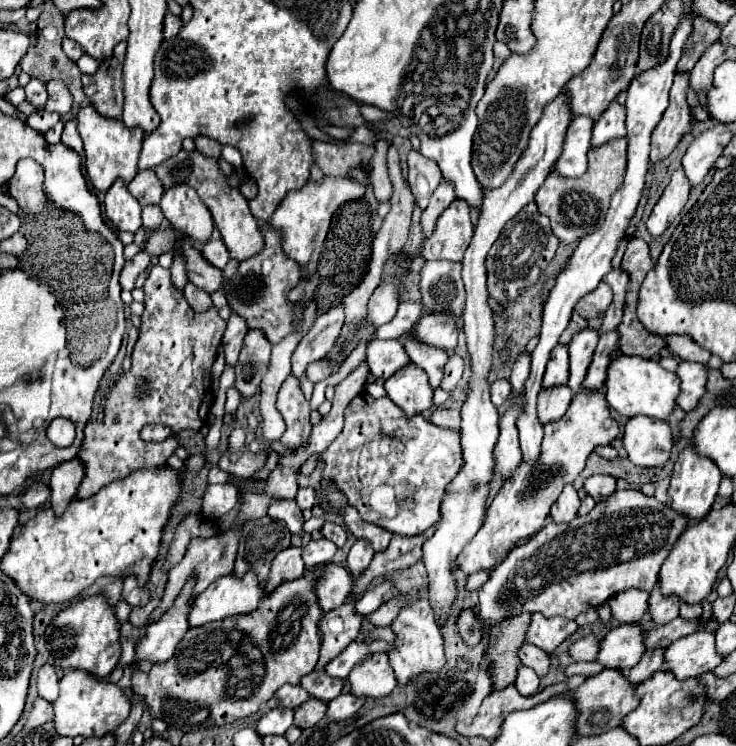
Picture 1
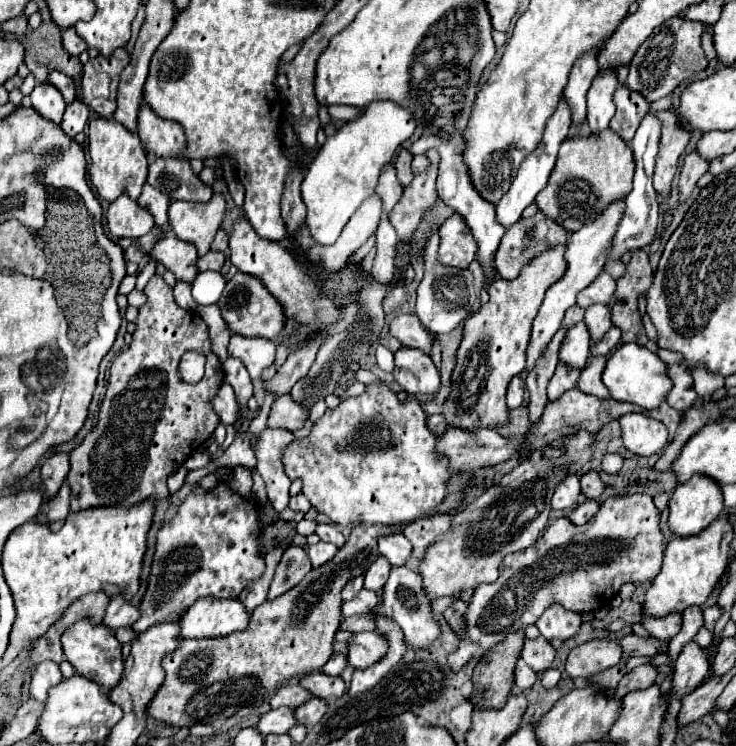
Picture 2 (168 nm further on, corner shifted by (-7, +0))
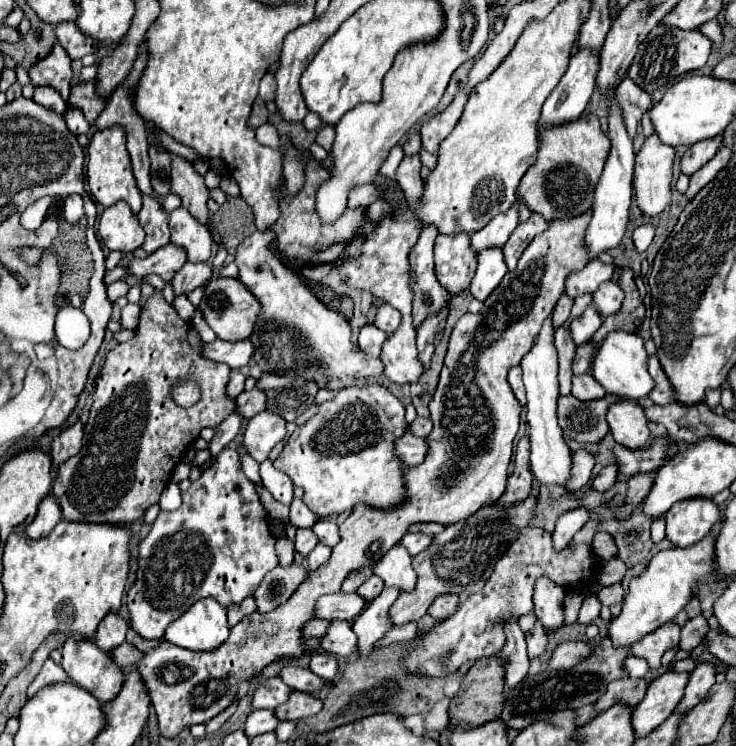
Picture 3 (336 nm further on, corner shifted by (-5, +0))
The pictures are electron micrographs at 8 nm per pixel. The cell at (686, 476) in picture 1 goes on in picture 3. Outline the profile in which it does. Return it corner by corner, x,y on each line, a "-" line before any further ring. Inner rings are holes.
682,499
666,513
666,537
674,547
688,547
706,537
718,519
720,509
712,499

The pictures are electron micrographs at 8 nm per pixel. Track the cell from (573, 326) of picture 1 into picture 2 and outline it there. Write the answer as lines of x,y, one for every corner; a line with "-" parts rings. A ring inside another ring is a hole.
574,305
574,307
570,307
570,309
566,311
562,325
564,325
566,329
570,329
574,323
578,323
578,321
582,321
582,319
584,319
584,309
578,307
578,305

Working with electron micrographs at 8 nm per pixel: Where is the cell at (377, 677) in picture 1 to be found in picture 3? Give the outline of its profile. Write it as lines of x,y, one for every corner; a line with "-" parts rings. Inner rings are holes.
332,621
328,633
322,639
322,647
326,651
342,655
342,657
356,653
358,643
356,643
356,633
352,631
352,623
348,623
348,621
336,621
334,623

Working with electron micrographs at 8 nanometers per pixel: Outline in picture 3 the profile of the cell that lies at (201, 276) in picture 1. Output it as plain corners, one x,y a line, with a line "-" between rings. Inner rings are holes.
168,243
166,247
160,247
158,251
150,253
146,259
134,259
128,265
128,271
138,279
142,279
148,273
156,273
164,281
170,281
184,263
186,263
184,251
180,251
180,247
176,247
174,243

